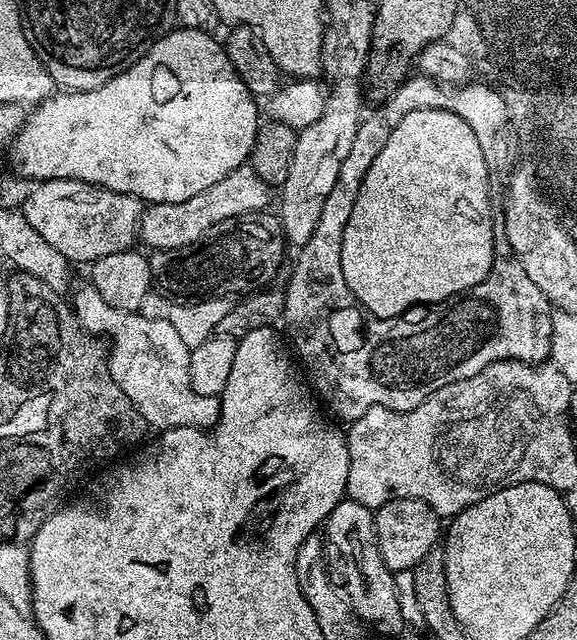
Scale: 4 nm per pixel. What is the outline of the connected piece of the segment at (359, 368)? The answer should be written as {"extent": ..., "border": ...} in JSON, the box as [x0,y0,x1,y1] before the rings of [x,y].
{"extent":[283,76,555,420],"border":[[[413,76],[402,82],[388,95],[381,113],[369,114],[365,120],[360,121],[351,149],[340,165],[339,176],[324,201],[323,212],[315,223],[315,230],[311,238],[296,251],[297,263],[289,274],[289,283],[283,286],[283,326],[289,329],[289,334],[297,345],[296,357],[299,362],[301,357],[306,370],[304,373],[320,401],[326,407],[329,405],[339,417],[349,418],[348,420],[363,416],[363,412],[367,412],[372,406],[414,410],[439,388],[455,384],[459,380],[467,380],[496,362],[541,364],[552,355],[555,314],[551,303],[547,296],[543,296],[543,292],[539,292],[539,284],[533,283],[531,276],[527,276],[523,268],[507,270],[507,255],[511,251],[508,242],[504,240],[498,241],[491,272],[482,282],[475,284],[475,288],[458,294],[455,298],[448,298],[446,302],[412,306],[407,313],[400,314],[397,318],[376,318],[367,313],[347,288],[347,280],[343,280],[341,271],[343,228],[347,228],[351,208],[355,208],[355,196],[359,196],[363,176],[367,176],[367,168],[371,168],[375,156],[383,152],[382,143],[388,140],[389,130],[395,129],[399,120],[403,120],[403,116],[407,116],[407,112],[412,110],[421,110],[421,76]]]}

